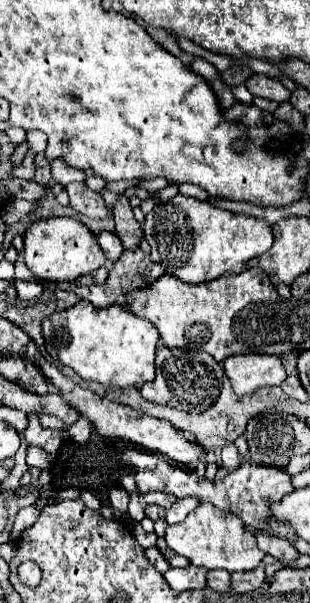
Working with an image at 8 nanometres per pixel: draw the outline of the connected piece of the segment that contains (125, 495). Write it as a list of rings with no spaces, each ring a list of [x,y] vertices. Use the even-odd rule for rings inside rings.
[[[113,487],[109,492],[110,505],[120,513],[127,512],[129,503],[129,493],[122,487]]]

